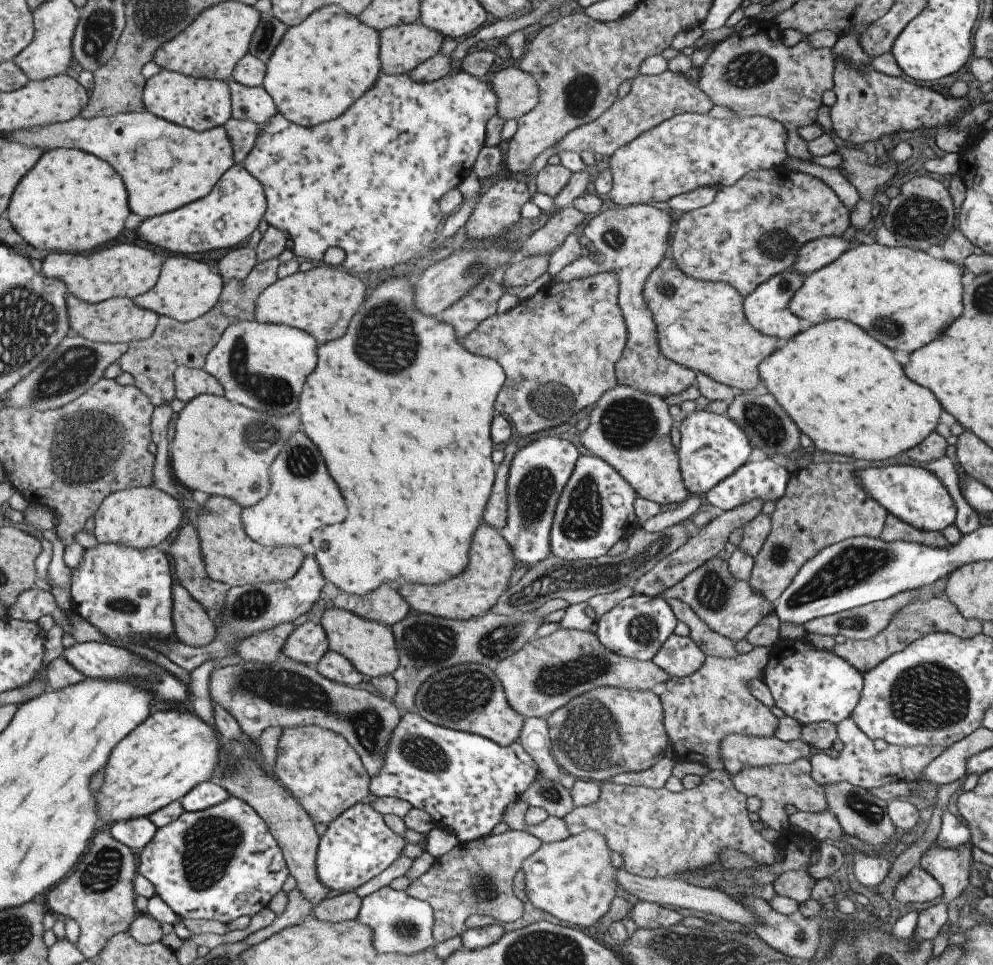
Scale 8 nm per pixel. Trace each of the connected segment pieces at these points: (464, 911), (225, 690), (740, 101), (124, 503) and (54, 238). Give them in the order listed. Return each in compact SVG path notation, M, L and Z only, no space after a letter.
M510 829L500 834L490 834L480 839L455 845L445 855L435 859L427 871L416 879L411 879L403 892L410 897L427 902L432 908L432 932L435 942L441 942L460 936L464 920L471 915L485 915L495 919L497 924L509 924L517 920L523 912L523 902L512 891L514 874L520 869L521 863L532 852L535 852L540 840L527 831Z
M284 657L267 664L241 661L214 669L208 676L208 693L210 701L233 716L242 736L253 744L258 744L259 734L268 726L284 729L317 725L341 734L359 755L369 777L374 777L384 764L384 752L400 719L391 701L334 683L321 676L314 666Z
M763 20L759 24L751 22L748 28L743 28L739 33L727 35L713 46L711 54L701 66L697 86L713 105L729 108L737 118L767 117L782 124L786 132L786 154L809 161L812 154L807 150L806 142L797 135L797 130L816 123L817 108L822 104L821 94L825 90L832 90L832 50L826 47L813 48L805 36L797 44L787 47L782 43L780 33L775 22Z
M154 486L135 487L107 495L99 504L93 520L97 543L123 545L132 549L164 547L181 524L179 501Z
M54 148L42 152L37 162L15 185L5 212L5 218L21 238L37 250L60 253L89 252L117 238L130 210L126 186L110 164L77 149Z

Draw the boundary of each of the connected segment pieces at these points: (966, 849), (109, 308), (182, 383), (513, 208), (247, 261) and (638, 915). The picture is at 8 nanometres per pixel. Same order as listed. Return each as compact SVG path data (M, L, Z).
M933 843L920 857L920 867L932 876L942 888L942 902L947 906L970 884L972 843L953 848Z
M67 296L65 304L67 304L69 332L98 343L127 344L131 341L142 341L151 336L158 317L156 312L139 308L133 304L132 299L125 297L113 297L91 304L77 300L74 296Z
M177 367L172 374L174 382L174 398L181 402L189 402L200 394L224 396L220 382L205 369Z
M508 178L495 179L495 183L480 196L464 224L466 237L476 238L479 243L482 238L489 238L489 242L499 240L497 237L503 228L509 228L522 218L520 208L529 197L523 182Z
M243 246L229 250L217 262L217 272L224 280L243 280L256 263L256 254L250 246Z
M635 900L630 906L631 920L637 929L658 929L679 925L683 917L675 910L669 910L657 903Z

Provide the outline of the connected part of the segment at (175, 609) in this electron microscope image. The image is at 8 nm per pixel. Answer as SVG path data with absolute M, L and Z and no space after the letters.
M180 584L171 585L172 627L176 640L189 646L205 646L216 637L211 616Z

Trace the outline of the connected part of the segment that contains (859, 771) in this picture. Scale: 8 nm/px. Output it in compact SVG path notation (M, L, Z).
M849 717L836 724L837 738L842 741L843 747L837 756L823 754L815 750L810 756L810 777L818 785L832 785L833 783L849 783L861 789L877 788L884 784L908 783L913 796L925 798L935 805L937 801L937 784L922 783L920 775L923 769L947 747L900 747L887 745L884 750L873 749L873 741L863 734Z

